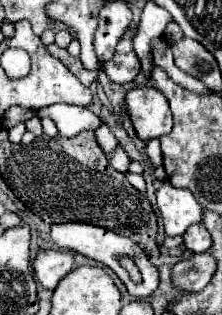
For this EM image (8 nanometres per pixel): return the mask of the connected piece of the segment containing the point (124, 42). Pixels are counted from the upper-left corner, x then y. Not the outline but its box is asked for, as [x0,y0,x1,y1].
[102,29,140,83]

